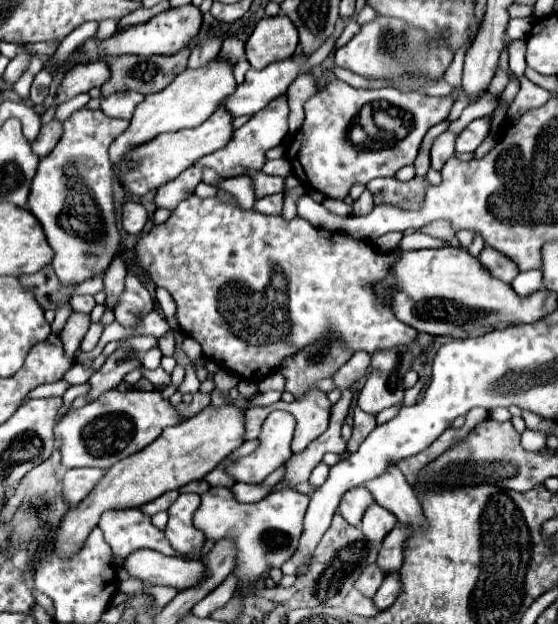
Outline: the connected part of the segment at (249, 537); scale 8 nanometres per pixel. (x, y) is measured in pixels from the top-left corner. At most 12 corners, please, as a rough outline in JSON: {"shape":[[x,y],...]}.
{"shape":[[201,495],[195,527],[237,543],[239,587],[297,551],[309,495]]}

